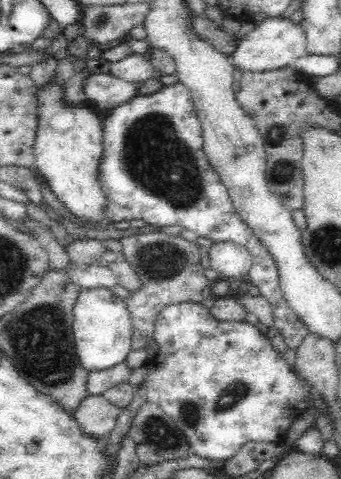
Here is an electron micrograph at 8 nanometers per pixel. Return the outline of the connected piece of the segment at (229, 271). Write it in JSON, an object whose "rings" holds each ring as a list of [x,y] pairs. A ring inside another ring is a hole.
{"rings":[[[232,240],[215,241],[210,245],[209,261],[221,279],[248,274],[252,256],[246,246]]]}

